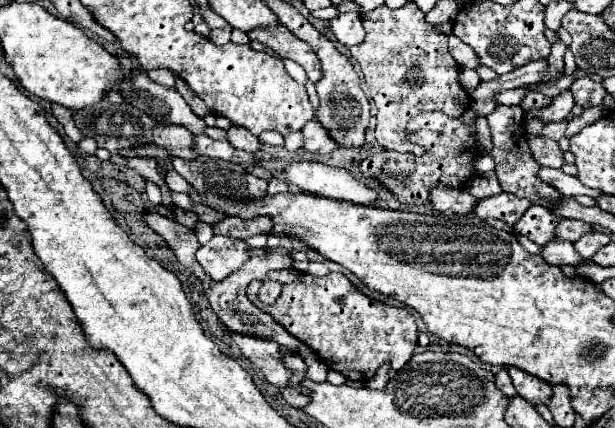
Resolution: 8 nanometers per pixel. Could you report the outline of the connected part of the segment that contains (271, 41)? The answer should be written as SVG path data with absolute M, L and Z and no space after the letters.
M282 24L268 26L268 28L254 28L248 32L248 36L250 36L250 40L262 42L262 44L274 48L280 56L298 62L306 70L308 78L312 82L318 82L320 60L316 58L312 48L306 46L306 42L300 42L294 34L288 34L288 30Z

